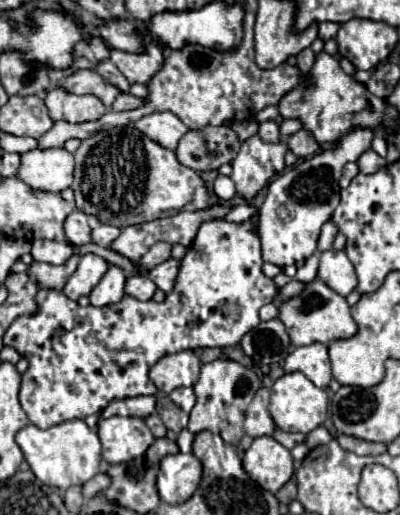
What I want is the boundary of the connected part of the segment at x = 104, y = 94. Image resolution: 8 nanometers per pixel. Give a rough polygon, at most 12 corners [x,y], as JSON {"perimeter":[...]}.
{"perimeter":[[79,69],[63,87],[77,95],[91,93],[107,109],[121,93],[93,69]]}

